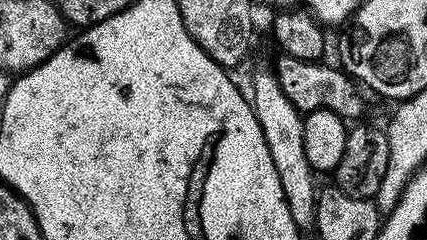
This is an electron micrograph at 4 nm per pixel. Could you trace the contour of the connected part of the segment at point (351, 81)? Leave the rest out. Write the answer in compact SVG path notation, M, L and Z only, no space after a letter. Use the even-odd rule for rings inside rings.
M275 55L272 71L280 82L280 90L296 110L303 114L312 110L327 108L332 110L341 120L358 122L363 119L362 111L366 108L366 100L362 97L363 89L359 87L353 76L341 67L316 60L301 60L291 56ZM362 116L362 117L361 117ZM354 120L354 121L353 121Z

